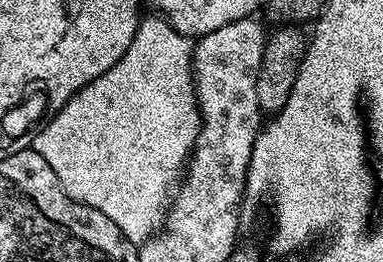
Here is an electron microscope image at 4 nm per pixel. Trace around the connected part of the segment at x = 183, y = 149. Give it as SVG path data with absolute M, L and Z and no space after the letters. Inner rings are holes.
M163 16L152 17L140 19L127 52L123 52L121 59L110 70L103 72L103 76L91 80L91 84L87 84L79 93L73 94L71 100L67 100L65 107L54 118L49 119L33 137L31 147L35 152L39 152L39 156L43 156L43 160L47 160L47 164L51 164L51 172L55 172L55 176L67 192L67 196L103 212L103 216L115 220L115 224L121 229L123 236L127 236L127 240L134 244L144 243L164 227L165 216L171 205L171 195L176 191L183 177L189 155L193 153L193 145L201 131L201 108L197 105L197 90L193 87L194 43L191 38L189 42L188 33L177 30Z

